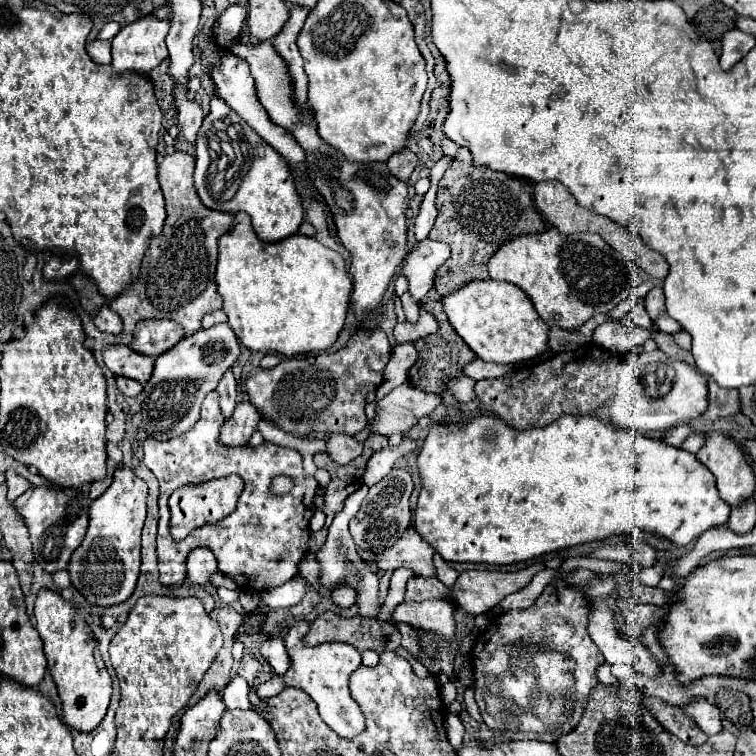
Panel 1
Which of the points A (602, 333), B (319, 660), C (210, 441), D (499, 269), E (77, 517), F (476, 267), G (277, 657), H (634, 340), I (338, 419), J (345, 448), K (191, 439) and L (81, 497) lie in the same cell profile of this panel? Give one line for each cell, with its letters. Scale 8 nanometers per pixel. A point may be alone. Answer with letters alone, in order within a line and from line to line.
A H
B
C K
D
E L
F
G
I
J

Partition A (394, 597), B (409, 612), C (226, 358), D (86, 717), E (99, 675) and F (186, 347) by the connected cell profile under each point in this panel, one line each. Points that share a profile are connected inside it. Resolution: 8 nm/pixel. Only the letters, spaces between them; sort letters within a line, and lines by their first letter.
A
B
C F
D E

